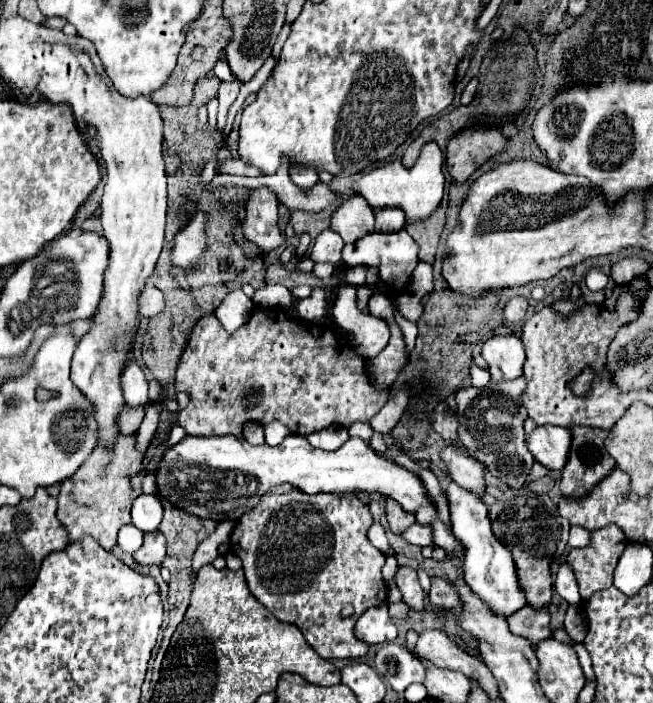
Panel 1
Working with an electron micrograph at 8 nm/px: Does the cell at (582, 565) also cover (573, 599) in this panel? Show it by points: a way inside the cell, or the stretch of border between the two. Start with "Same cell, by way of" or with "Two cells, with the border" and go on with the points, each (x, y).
Two cells, with the border (565, 564), (568, 565), (568, 567), (572, 569), (573, 574), (575, 574), (581, 602)

